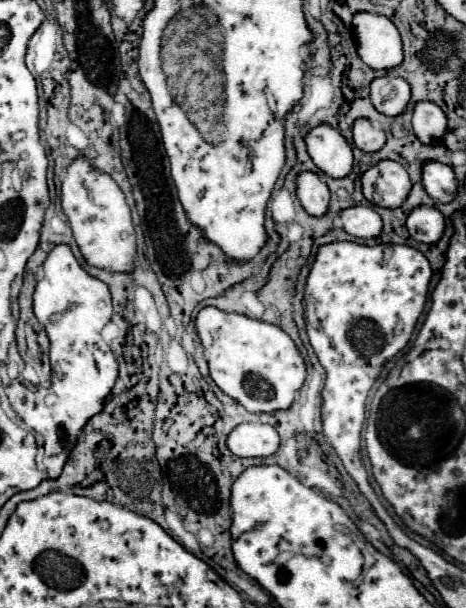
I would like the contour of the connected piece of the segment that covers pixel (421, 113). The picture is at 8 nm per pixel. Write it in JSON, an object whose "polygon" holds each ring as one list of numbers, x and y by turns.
{"polygon":[[417,102,413,112,413,130,423,144,437,146,447,132,447,116,437,104]]}

